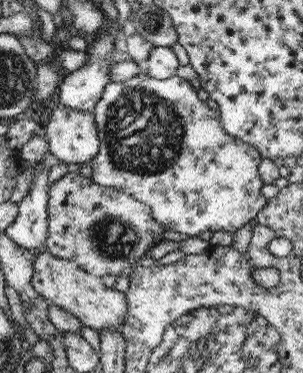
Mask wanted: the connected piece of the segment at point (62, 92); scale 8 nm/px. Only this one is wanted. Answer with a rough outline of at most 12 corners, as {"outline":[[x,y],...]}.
{"outline":[[107,31],[86,48],[89,63],[58,85],[58,103],[92,111],[109,80],[111,53]]}

